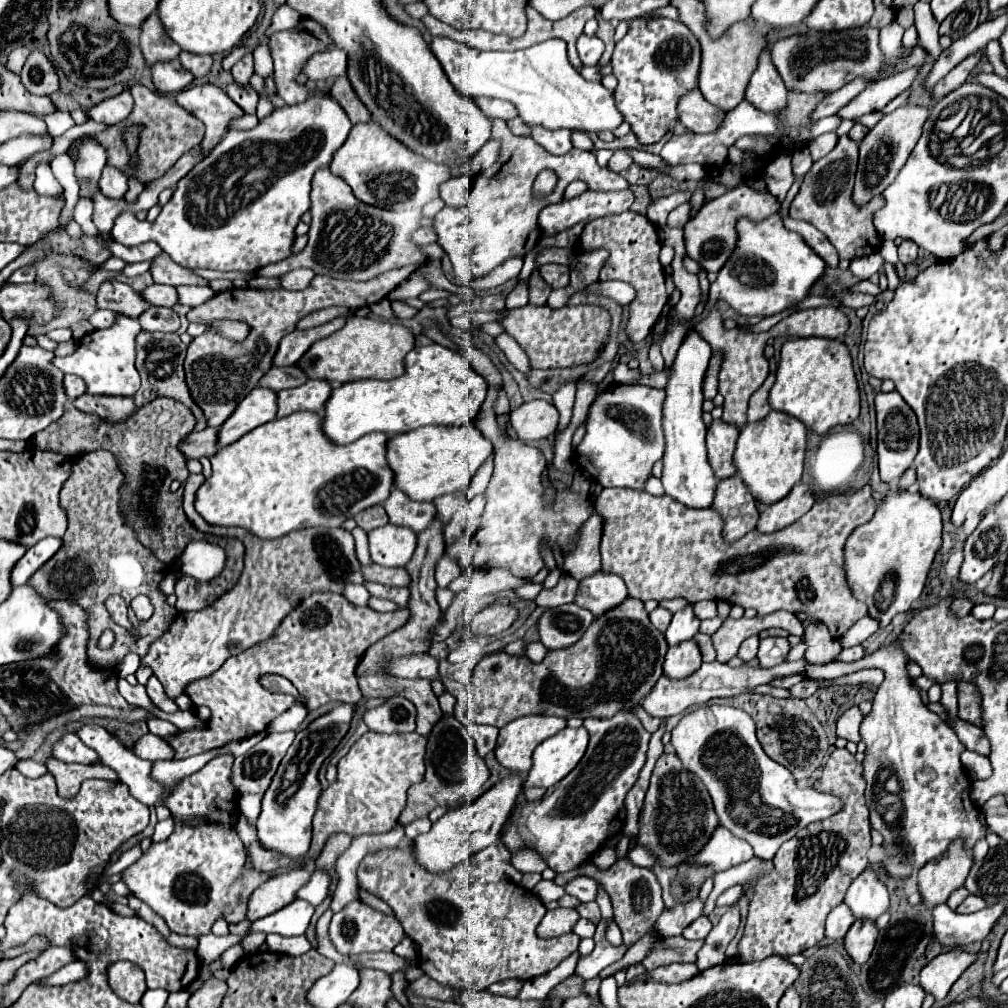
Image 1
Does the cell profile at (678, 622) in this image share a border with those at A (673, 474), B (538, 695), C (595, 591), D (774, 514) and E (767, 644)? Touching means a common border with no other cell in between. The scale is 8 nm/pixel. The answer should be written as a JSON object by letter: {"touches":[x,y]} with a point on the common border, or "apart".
{"A":"apart","B":{"touches":[666,639]},"C":"apart","D":"apart","E":"apart"}

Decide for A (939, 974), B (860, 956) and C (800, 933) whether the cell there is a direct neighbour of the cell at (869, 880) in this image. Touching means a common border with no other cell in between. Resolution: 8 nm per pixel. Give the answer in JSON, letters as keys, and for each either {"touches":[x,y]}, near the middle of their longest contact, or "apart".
{"A":"apart","B":{"touches":[864,920]},"C":{"touches":[852,881]}}

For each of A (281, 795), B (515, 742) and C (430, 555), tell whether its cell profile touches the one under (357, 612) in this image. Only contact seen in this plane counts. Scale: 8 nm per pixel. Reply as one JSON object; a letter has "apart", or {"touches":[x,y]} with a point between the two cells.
{"A":{"touches":[344,703]},"B":"apart","C":{"touches":[381,639]}}

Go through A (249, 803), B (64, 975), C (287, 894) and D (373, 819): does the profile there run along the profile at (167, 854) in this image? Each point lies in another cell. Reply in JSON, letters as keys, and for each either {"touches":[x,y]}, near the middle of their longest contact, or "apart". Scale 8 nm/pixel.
{"A":{"touches":[238,805]},"B":"apart","C":{"touches":[252,893]},"D":{"touches":[262,871]}}

